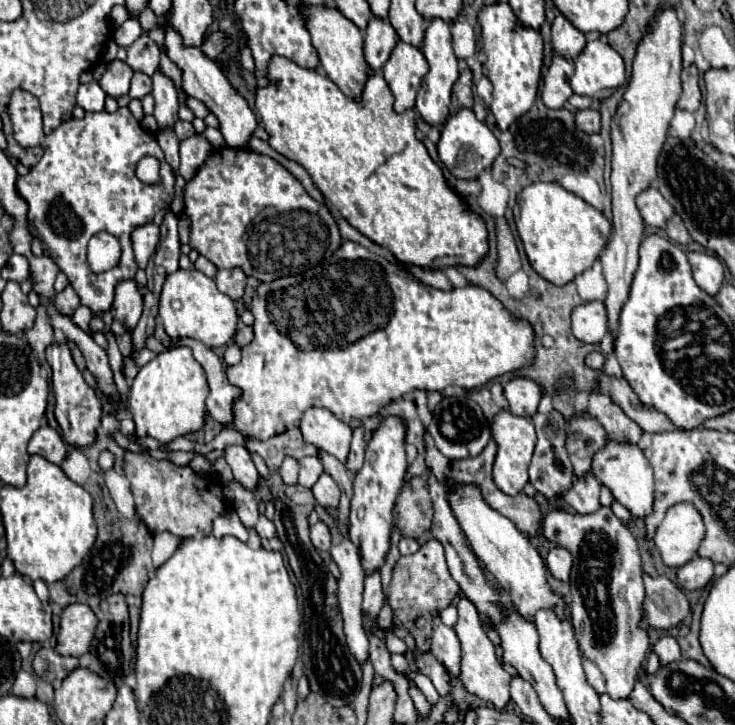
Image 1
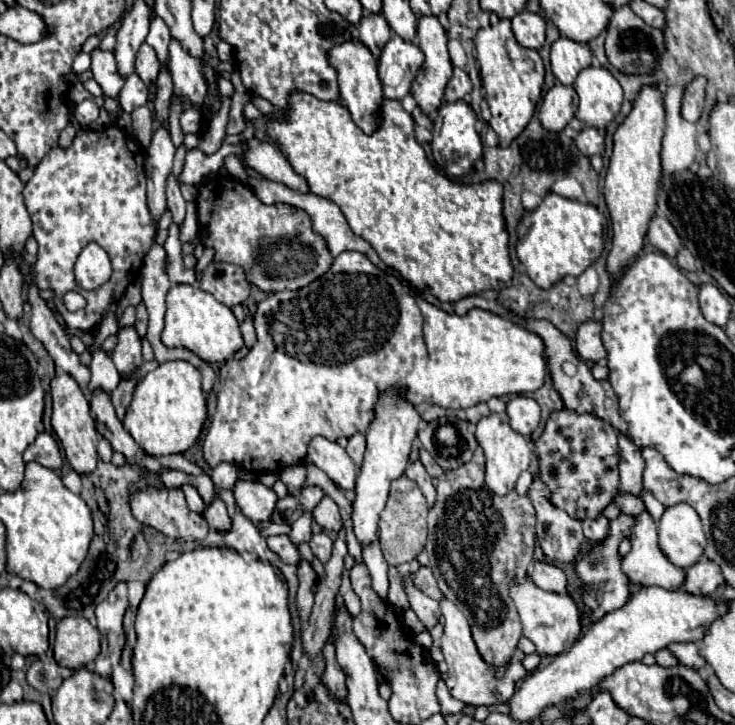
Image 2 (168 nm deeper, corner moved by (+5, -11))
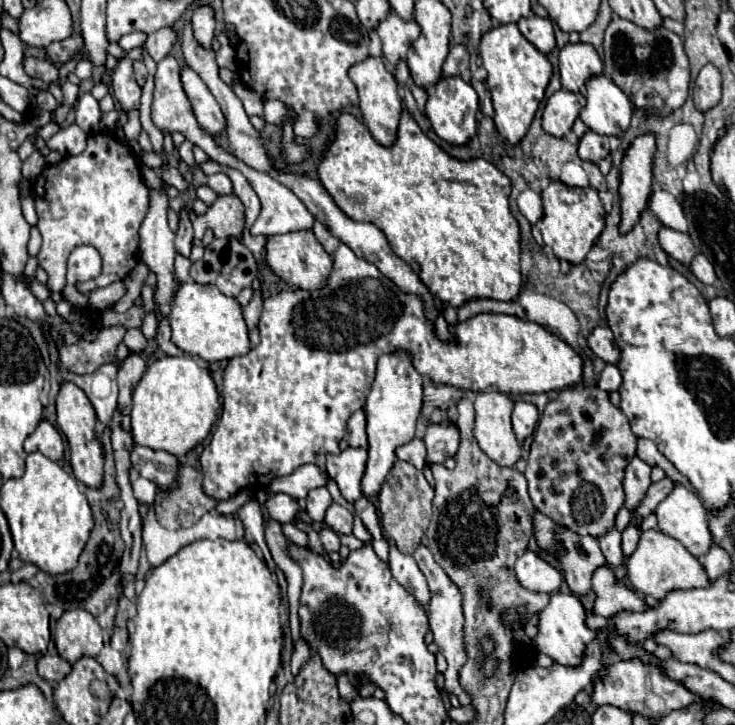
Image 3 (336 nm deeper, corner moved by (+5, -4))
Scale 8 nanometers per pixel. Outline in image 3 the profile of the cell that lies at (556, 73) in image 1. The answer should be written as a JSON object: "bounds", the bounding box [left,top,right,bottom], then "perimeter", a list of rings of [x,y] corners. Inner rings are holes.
{"bounds":[543,88,581,136],"perimeter":[[[567,88],[557,90],[553,96],[547,98],[547,104],[543,108],[543,130],[551,136],[565,136],[579,116],[581,108],[581,92],[571,92]]]}

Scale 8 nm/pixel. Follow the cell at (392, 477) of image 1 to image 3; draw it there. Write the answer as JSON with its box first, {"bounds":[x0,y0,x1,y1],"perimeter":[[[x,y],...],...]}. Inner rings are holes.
{"bounds":[361,352,423,502],"perimeter":[[[393,352],[393,354],[379,356],[377,376],[375,376],[375,382],[371,386],[371,392],[365,404],[369,460],[367,460],[361,486],[369,502],[373,502],[379,496],[385,476],[389,474],[389,470],[393,468],[397,460],[395,450],[415,438],[415,426],[417,426],[417,418],[421,412],[421,394],[423,394],[423,380],[411,366],[411,360],[405,352]]]}

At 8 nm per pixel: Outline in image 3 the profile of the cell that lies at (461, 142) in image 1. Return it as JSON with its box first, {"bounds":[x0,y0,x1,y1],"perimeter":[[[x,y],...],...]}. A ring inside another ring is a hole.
{"bounds":[425,78,479,146],"perimeter":[[[441,78],[435,86],[435,92],[427,100],[425,114],[431,120],[431,126],[441,140],[453,146],[463,146],[469,142],[469,138],[475,136],[477,110],[479,110],[479,102],[477,102],[477,94],[471,88],[471,84],[463,82],[461,78]]]}

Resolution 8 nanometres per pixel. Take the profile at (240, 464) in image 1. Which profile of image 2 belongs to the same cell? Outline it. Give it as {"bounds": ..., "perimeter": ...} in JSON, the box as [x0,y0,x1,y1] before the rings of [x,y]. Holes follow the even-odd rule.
{"bounds":[233,481,277,525],"perimeter":[[[237,481],[233,493],[243,515],[249,517],[255,525],[271,521],[271,511],[275,511],[277,503],[277,495],[273,489],[253,481]]]}

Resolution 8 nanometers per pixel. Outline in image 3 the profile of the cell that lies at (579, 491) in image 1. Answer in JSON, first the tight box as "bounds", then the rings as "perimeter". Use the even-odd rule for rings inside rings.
{"bounds":[599,528,623,564],"perimeter":[[[611,528],[609,532],[605,532],[603,536],[599,536],[599,546],[601,552],[605,554],[609,564],[623,564],[623,552],[621,552],[621,534],[617,528]]]}

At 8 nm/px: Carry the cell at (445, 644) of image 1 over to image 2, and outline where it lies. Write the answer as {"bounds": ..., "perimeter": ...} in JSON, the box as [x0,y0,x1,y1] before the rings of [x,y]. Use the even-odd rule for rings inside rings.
{"bounds":[403,573,441,629],"perimeter":[[[413,573],[403,575],[403,589],[409,597],[409,605],[411,609],[417,613],[417,617],[427,625],[427,629],[431,629],[433,625],[439,623],[441,611],[439,611],[439,603],[427,595],[423,595],[423,591],[419,591],[413,583]]]}

